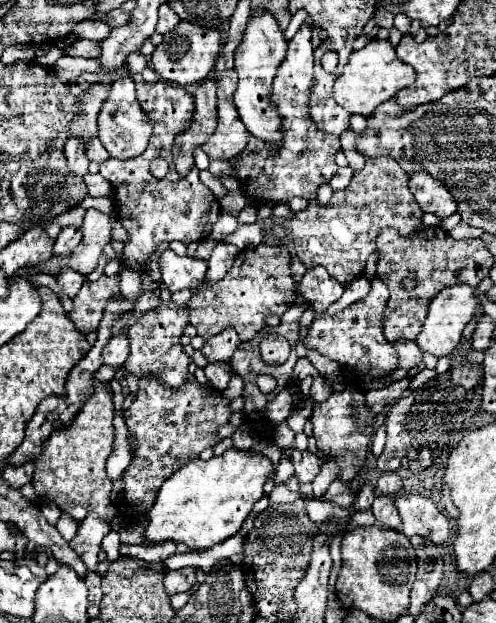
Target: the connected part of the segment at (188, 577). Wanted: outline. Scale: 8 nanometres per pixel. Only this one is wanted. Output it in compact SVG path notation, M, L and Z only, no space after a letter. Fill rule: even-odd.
M183 567L177 571L167 571L165 573L165 591L169 595L189 591L195 585L195 567Z

